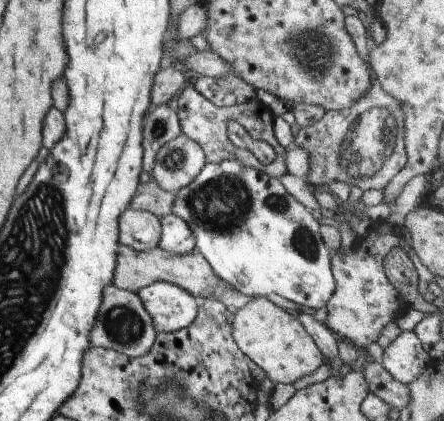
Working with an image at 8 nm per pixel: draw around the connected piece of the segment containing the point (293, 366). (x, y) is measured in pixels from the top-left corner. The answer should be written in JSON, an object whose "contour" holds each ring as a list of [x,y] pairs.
{"contour":[[[265,298],[251,300],[235,311],[232,318],[232,335],[238,349],[253,361],[273,384],[294,383],[296,379],[310,375],[326,362],[313,337],[302,327],[294,314],[272,304]]]}

